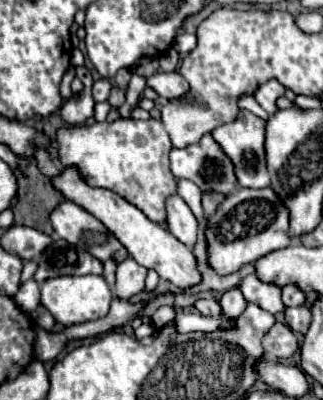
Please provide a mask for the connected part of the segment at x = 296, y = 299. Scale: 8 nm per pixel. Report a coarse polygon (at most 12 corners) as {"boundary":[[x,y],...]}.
{"boundary":[[295,285],[283,291],[285,307],[305,305],[305,293]]}

